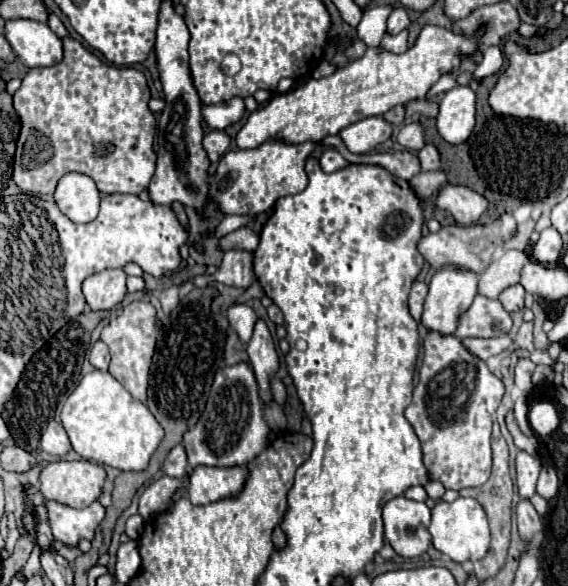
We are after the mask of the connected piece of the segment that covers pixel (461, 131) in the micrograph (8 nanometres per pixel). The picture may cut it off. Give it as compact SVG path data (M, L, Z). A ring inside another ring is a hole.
M453 87L439 103L439 115L435 119L439 135L459 145L469 139L475 127L475 93L471 87Z

